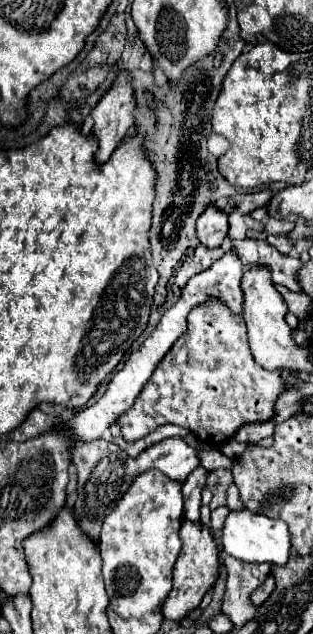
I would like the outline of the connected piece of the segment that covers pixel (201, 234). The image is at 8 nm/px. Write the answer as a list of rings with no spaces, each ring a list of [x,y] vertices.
[[[208,207],[200,217],[198,217],[198,239],[206,249],[216,249],[222,245],[226,233],[228,233],[228,215]]]

